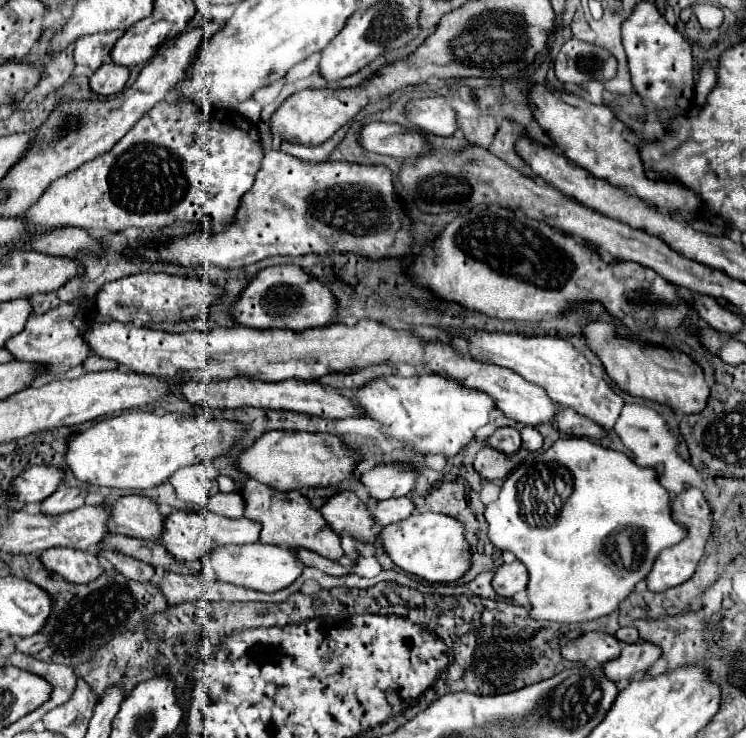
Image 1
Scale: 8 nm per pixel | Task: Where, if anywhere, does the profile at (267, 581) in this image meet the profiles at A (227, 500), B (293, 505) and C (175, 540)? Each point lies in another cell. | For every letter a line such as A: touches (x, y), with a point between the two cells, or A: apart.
A: apart
B: touches (276, 544)
C: touches (227, 545)

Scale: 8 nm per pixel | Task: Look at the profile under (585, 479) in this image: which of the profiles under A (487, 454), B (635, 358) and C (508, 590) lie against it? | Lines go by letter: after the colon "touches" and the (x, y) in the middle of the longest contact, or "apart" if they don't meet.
A: touches (512, 470)
B: apart
C: touches (526, 569)

